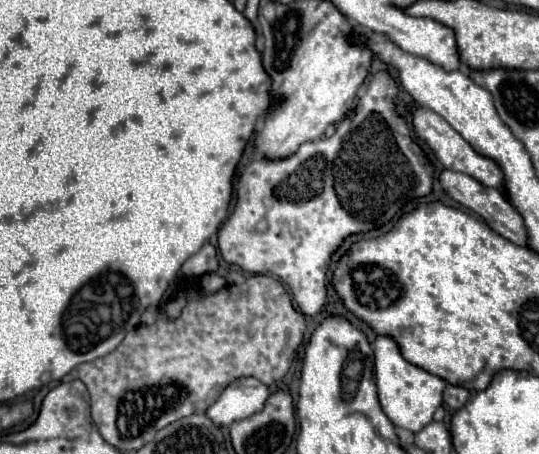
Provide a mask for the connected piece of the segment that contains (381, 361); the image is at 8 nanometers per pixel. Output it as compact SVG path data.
M378 335L372 347L374 347L376 387L378 387L378 397L380 397L380 405L384 413L396 427L418 433L422 427L426 427L432 421L434 411L442 405L442 391L446 383L440 377L408 363L400 355L396 341L386 335Z

